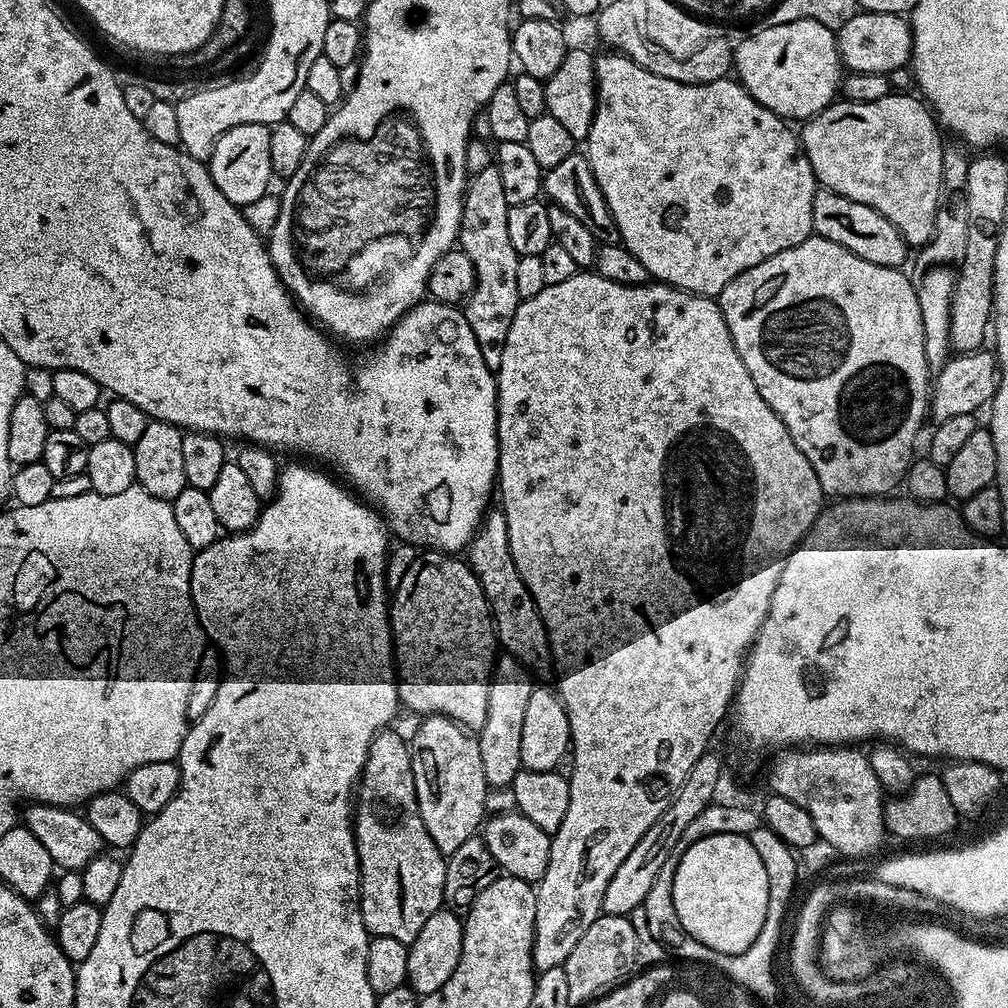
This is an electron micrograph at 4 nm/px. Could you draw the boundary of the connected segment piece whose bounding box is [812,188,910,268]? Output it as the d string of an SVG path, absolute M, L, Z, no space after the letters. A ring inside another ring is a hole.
M820 188L814 194L812 231L830 242L846 246L846 250L858 254L858 258L866 258L866 262L874 262L878 266L900 268L903 260L907 261L910 256L909 245L904 243L902 234L889 220L882 218L878 210L870 210L870 206L862 206L862 202L854 202L831 192L829 188Z

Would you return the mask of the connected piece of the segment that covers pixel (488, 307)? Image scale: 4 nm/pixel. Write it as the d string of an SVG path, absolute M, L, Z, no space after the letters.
M495 166L475 173L469 179L464 193L464 209L460 219L458 247L474 262L476 288L463 309L474 338L478 338L478 350L490 369L499 369L502 350L506 346L506 334L510 334L510 322L518 310L521 298L518 294L516 275L520 257L514 246L510 246L510 233L506 231L506 214L509 210L506 194L502 190L502 177Z

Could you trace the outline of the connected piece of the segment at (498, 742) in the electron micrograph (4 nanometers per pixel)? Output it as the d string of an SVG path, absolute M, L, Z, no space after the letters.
M507 663L499 665L499 675L488 685L486 722L478 730L478 739L482 750L482 774L486 774L486 782L489 789L492 790L507 789L522 770L520 767L522 717L526 714L526 705L534 687L533 681L523 671L518 670L515 663Z

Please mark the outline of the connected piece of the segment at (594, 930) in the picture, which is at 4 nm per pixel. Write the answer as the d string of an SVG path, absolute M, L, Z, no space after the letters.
M602 914L578 938L570 958L566 958L563 968L566 970L566 982L570 993L570 1002L574 1006L591 1005L618 984L623 984L633 975L637 967L636 951L642 941L628 916L610 916Z

